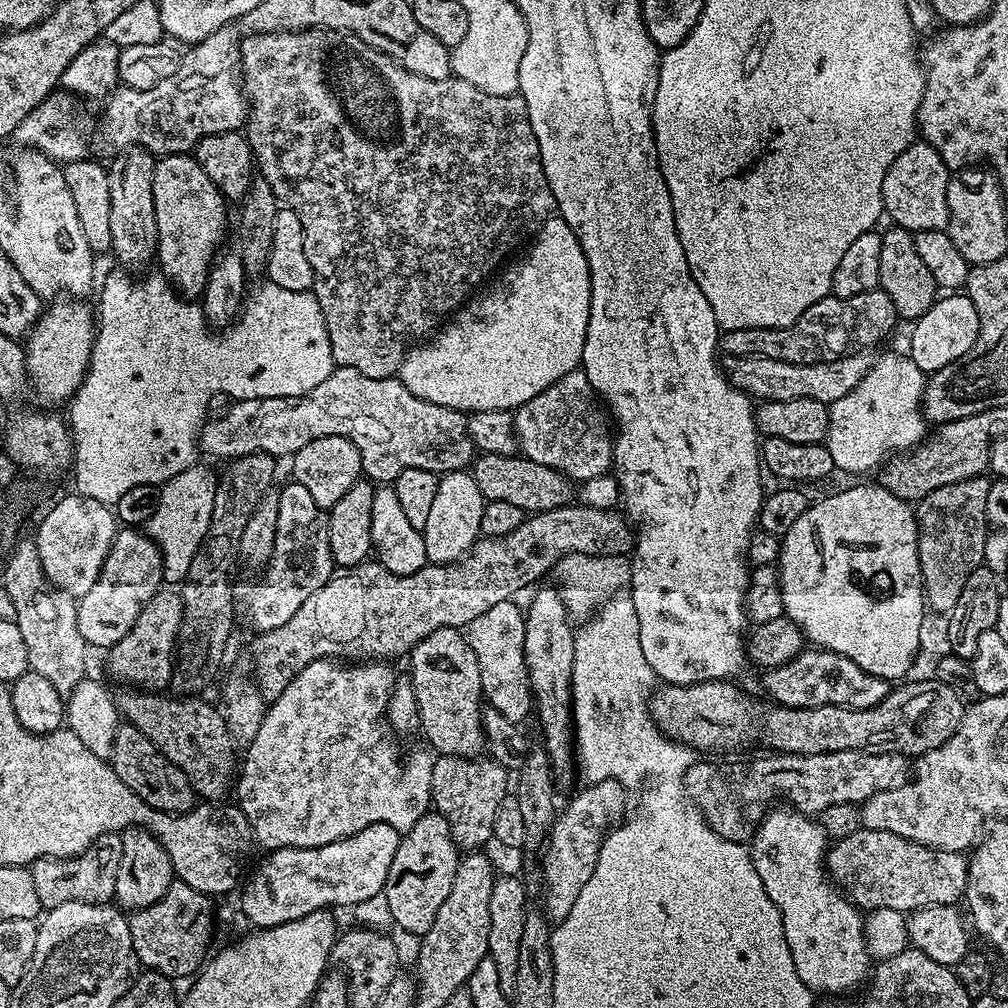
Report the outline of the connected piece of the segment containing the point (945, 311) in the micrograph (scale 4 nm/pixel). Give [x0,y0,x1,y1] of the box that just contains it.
[910,294,980,374]

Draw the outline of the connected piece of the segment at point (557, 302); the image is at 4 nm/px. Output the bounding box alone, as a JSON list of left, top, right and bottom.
[398,214,590,414]

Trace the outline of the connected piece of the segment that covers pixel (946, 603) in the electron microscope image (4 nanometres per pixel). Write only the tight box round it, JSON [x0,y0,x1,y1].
[915,476,990,614]

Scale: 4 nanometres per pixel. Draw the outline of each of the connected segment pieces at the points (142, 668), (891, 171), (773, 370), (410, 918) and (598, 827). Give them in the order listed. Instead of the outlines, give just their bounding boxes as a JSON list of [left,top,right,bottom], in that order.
[[107,590,184,690],[882,142,950,232],[722,351,874,405],[384,810,462,938],[542,780,625,922]]

